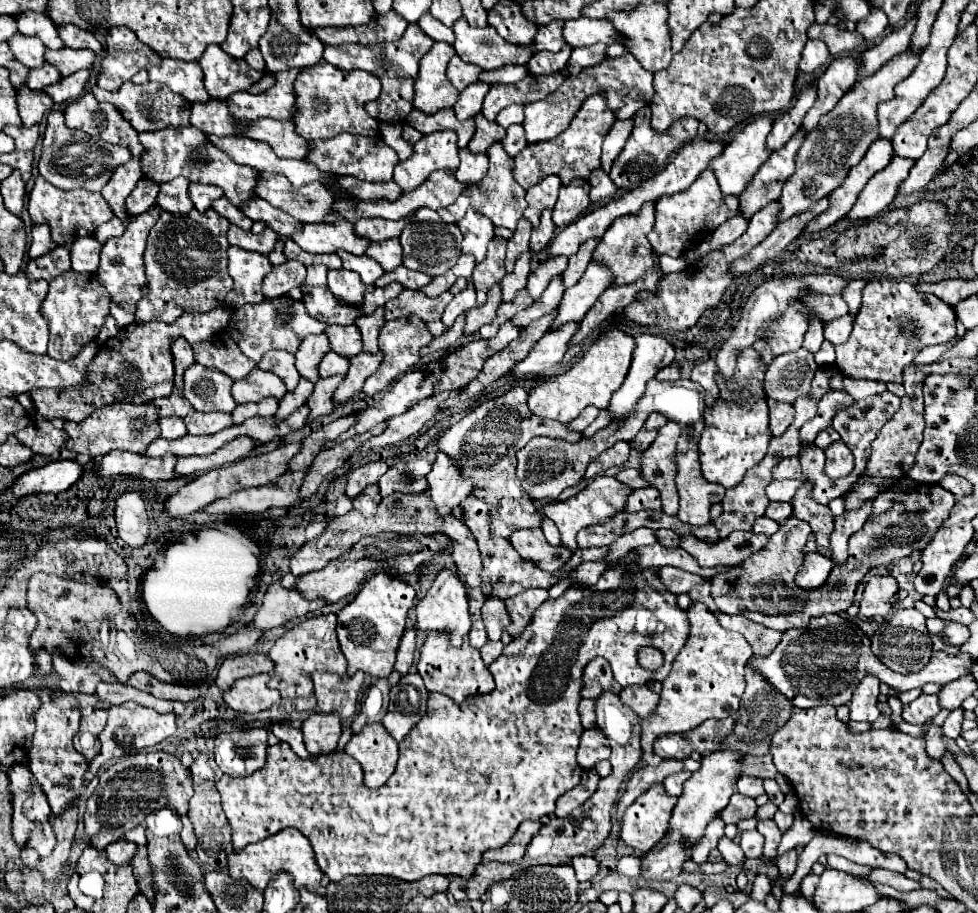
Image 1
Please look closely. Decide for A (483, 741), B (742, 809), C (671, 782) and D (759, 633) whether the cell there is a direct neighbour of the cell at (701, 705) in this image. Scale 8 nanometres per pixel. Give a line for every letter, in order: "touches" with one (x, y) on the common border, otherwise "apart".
A: touches (682, 647)
B: apart
C: apart
D: touches (736, 632)

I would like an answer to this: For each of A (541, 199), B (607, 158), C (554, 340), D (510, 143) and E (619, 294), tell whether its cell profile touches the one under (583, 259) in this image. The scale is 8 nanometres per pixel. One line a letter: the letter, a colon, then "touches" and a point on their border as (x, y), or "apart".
A: apart
B: apart
C: apart
D: apart
E: apart

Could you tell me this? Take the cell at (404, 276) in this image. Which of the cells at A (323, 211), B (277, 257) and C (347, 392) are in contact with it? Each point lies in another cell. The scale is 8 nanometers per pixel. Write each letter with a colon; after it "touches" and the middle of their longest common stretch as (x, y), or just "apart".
A: apart
B: apart
C: apart

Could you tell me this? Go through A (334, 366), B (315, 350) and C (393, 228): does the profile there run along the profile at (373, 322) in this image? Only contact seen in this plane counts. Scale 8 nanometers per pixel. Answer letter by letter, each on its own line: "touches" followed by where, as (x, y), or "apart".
A: apart
B: apart
C: apart

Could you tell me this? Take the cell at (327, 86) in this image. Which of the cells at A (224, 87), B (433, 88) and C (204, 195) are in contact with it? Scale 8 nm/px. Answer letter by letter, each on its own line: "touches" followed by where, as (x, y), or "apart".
A: apart
B: apart
C: apart

